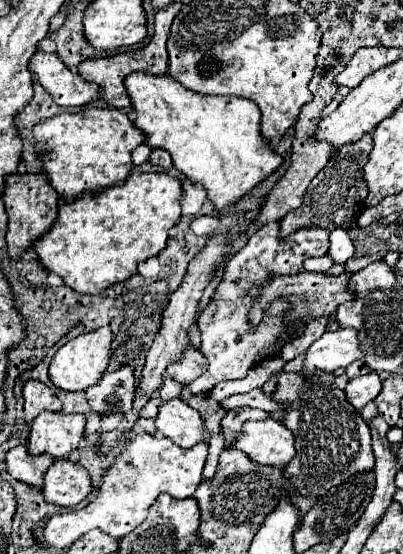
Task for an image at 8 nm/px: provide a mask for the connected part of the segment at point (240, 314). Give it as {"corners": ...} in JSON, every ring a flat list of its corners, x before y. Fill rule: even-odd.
{"corners":[[268,223,262,229,258,229,248,243,228,259,224,267,222,283,218,285,210,305,202,311,198,319,200,329,200,351,204,357,208,357,208,369,202,373,202,377,194,379,192,385,182,385,182,401,190,401,190,397,200,393,210,393,220,381,228,379,242,379,246,377,248,369,254,365,258,353,270,353,276,349,276,339,286,331,284,325,284,311,290,309,290,305,282,299,274,301,268,309,268,315,264,321,252,329,248,325,248,309,258,297,258,287,262,285,262,279,270,275,296,275,302,273,302,263,308,257,322,257,328,251,328,231,320,227,304,227,298,229,294,235,290,235,286,241,278,239,280,223]]}

